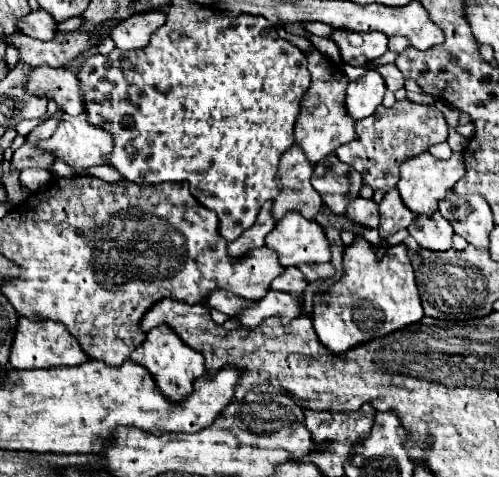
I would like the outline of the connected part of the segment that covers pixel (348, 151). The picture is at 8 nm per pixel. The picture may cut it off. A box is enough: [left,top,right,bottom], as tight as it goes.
[334,98,448,194]

